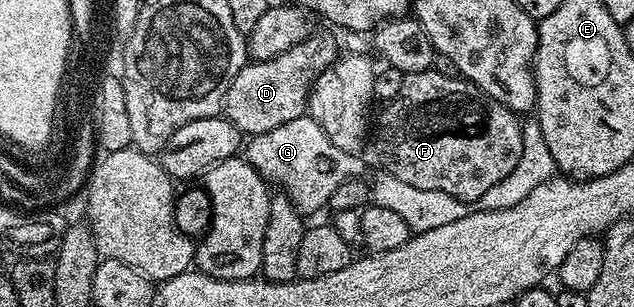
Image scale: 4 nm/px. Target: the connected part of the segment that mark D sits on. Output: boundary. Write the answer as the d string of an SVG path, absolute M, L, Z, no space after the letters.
M307 35L294 44L292 50L284 50L284 54L276 58L247 63L236 78L232 78L222 100L222 112L239 132L247 137L259 136L268 130L276 130L276 126L284 126L284 122L300 118L307 111L312 81L340 56L332 37L314 35Z

